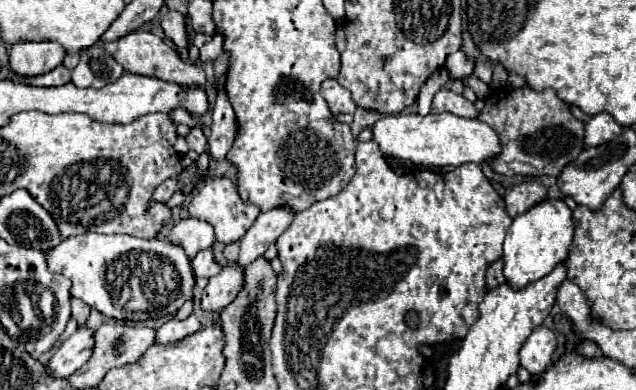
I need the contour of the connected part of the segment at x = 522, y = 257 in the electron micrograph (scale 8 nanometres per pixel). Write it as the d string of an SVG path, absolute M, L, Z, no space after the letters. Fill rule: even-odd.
M547 198L529 210L513 216L513 224L505 236L505 278L513 288L523 288L541 276L547 276L559 262L567 258L573 240L573 212L561 198Z

